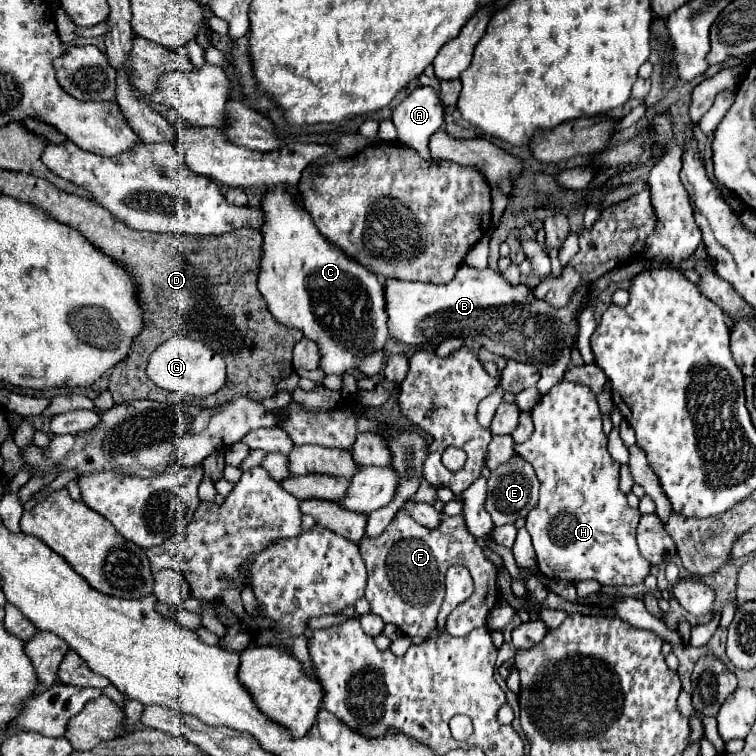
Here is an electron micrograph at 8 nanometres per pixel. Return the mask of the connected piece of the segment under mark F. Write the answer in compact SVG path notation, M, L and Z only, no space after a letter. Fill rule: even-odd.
M398 513L380 537L364 537L358 543L358 547L368 569L366 599L372 605L372 613L382 617L384 623L396 625L408 637L428 639L430 633L436 631L436 617L444 593L444 575L452 565L466 567L474 579L474 593L468 599L470 609L462 615L462 635L472 631L472 625L474 629L482 627L486 623L490 609L498 601L496 567L490 559L484 557L482 547L468 533L464 519L460 519L460 515L444 515L440 527L428 531L428 527L418 525L412 517Z

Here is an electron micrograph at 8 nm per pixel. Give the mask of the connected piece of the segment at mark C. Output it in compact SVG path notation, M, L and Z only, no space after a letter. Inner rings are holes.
M276 187L262 197L262 211L266 215L266 225L258 289L266 299L270 313L282 325L300 329L306 339L312 339L318 345L320 369L324 371L324 375L346 375L358 371L358 363L374 349L384 349L390 339L386 325L388 313L384 285L366 267L362 267L354 259L348 259L338 247L324 241L310 213L304 207L296 205L296 201L292 201L284 187Z

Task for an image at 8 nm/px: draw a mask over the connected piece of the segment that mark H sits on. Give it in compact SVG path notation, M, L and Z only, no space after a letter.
M558 383L532 409L534 433L526 443L514 445L516 453L524 457L536 471L540 481L540 499L526 517L526 529L532 537L538 569L548 579L582 581L594 579L600 585L636 585L650 575L650 563L636 547L636 525L640 511L632 509L626 495L618 489L620 465L606 449L606 435L602 431L602 415L596 395L580 383Z

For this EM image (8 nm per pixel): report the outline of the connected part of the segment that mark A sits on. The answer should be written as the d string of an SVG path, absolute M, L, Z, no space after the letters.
M416 87L392 113L398 129L398 139L416 149L422 157L428 155L428 139L444 123L444 107L434 87Z

